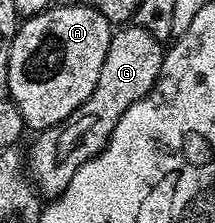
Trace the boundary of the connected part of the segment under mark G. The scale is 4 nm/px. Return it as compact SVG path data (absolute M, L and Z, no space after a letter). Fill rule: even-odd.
M125 25L114 30L113 39L107 49L107 57L103 57L99 81L91 97L87 97L87 101L83 101L83 105L79 105L79 109L75 109L75 113L68 115L62 123L46 127L40 132L29 155L27 151L27 174L42 196L61 195L63 189L67 189L71 177L75 177L79 165L95 157L109 144L109 138L119 117L123 117L123 113L132 103L147 95L157 84L164 60L163 43L147 29Z

